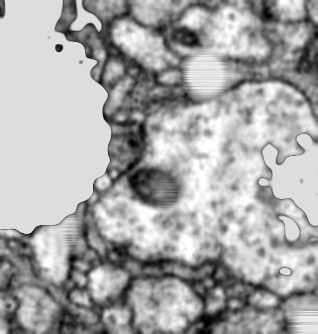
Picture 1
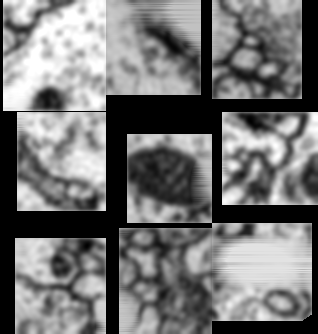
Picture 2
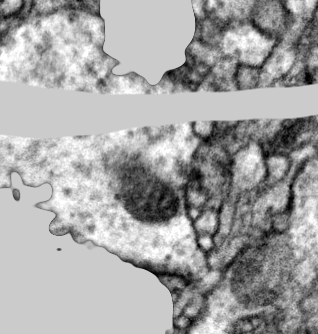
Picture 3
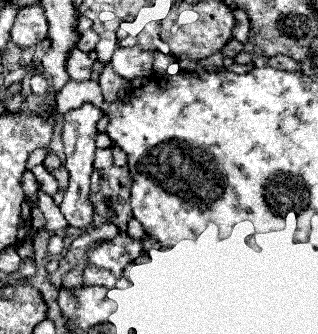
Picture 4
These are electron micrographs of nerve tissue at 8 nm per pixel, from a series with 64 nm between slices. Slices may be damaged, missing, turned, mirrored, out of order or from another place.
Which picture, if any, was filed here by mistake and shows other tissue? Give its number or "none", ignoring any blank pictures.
none

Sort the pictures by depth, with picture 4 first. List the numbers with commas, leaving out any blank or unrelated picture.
4, 2, 3, 1

